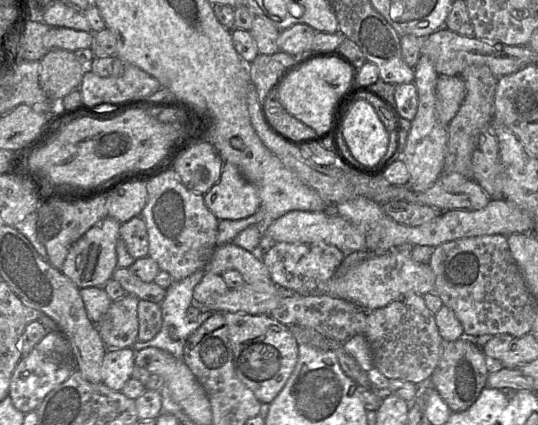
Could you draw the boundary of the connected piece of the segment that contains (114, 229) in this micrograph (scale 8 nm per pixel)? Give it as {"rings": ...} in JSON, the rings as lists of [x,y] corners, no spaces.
{"rings":[[[107,216],[91,227],[71,246],[61,272],[79,289],[104,287],[112,278],[112,274],[117,268],[116,246],[120,227],[120,222]]]}

